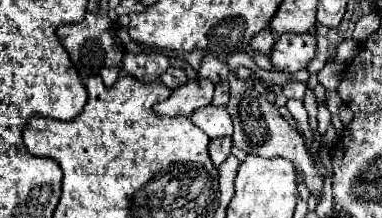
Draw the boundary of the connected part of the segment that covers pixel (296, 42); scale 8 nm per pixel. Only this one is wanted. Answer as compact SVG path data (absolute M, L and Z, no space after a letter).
M313 33L303 35L281 35L271 51L271 61L275 65L275 71L289 71L297 73L301 69L307 69L307 65L315 59L317 51L317 39Z

